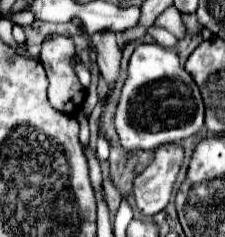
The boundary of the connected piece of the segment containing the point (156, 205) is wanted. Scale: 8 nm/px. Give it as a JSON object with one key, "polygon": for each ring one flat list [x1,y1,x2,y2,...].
{"polygon":[[164,143,154,149,152,163,134,179,134,205,146,217,160,213,172,195,174,181,180,173,184,147,180,143]]}

